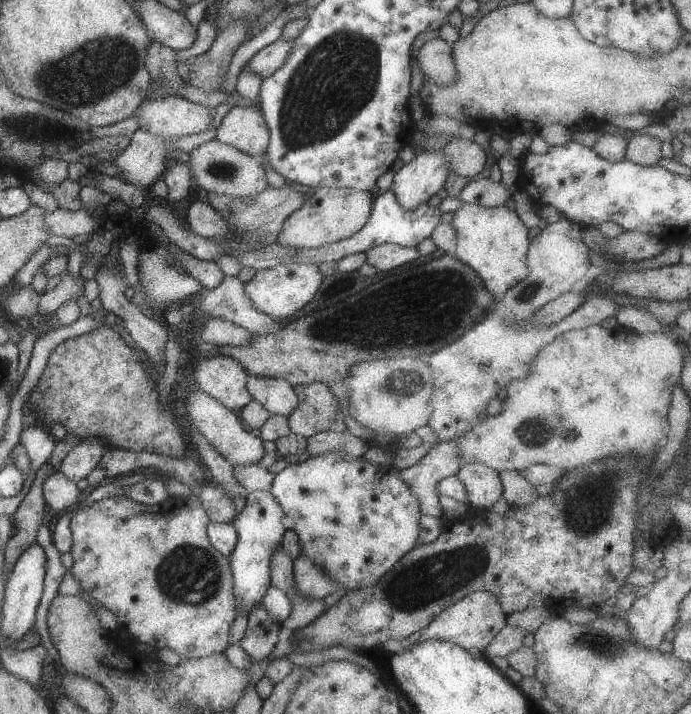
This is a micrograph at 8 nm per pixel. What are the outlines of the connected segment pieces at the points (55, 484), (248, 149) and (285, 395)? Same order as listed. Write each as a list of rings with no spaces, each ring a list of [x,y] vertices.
[[[59,470],[50,474],[42,484],[44,502],[57,512],[71,509],[77,502],[81,502],[82,495],[79,493],[75,483],[67,480]]]
[[[231,107],[220,121],[214,139],[235,147],[244,155],[261,158],[266,152],[269,131],[260,111]]]
[[[247,376],[246,391],[270,415],[288,416],[297,406],[297,397],[293,387],[280,378]]]

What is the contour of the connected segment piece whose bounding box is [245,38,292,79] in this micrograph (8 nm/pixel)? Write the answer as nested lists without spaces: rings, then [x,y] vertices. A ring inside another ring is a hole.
[[[278,38],[255,52],[245,65],[264,79],[273,74],[273,71],[282,65],[282,62],[286,59],[286,54],[290,51],[291,45],[291,39]]]

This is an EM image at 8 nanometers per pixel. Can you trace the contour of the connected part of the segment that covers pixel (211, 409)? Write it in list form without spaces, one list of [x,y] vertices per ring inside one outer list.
[[[193,385],[185,400],[186,411],[191,426],[195,427],[205,440],[232,466],[257,463],[265,453],[262,440],[255,432],[245,432],[237,412],[225,408],[217,399],[209,396]]]

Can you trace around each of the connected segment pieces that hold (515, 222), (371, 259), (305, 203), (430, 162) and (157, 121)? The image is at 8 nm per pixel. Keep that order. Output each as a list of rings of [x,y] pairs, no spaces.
[[[463,203],[454,213],[450,223],[456,230],[454,255],[479,276],[489,294],[495,299],[515,286],[528,273],[526,250],[529,244],[528,228],[523,226],[518,215],[504,205],[480,207],[473,203]]]
[[[381,243],[365,249],[365,262],[377,268],[379,272],[387,272],[419,257],[415,247],[400,247],[393,243]]]
[[[283,178],[284,186],[287,186],[294,192],[303,196],[302,203],[297,210],[294,210],[281,225],[281,230],[276,236],[276,240],[281,245],[286,245],[292,249],[316,249],[317,247],[329,246],[334,242],[349,238],[354,232],[357,232],[367,222],[370,213],[374,192],[356,191],[353,189],[337,187],[308,187],[287,178]]]
[[[420,148],[416,158],[393,173],[390,191],[406,211],[412,211],[436,194],[448,171],[442,150],[423,152]]]
[[[168,94],[165,98],[147,99],[133,111],[139,129],[162,135],[172,142],[183,135],[193,135],[206,129],[214,111],[190,100]]]

